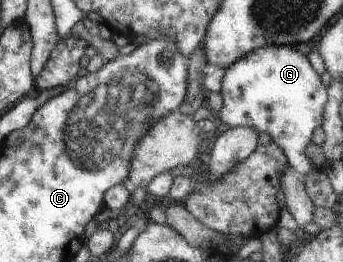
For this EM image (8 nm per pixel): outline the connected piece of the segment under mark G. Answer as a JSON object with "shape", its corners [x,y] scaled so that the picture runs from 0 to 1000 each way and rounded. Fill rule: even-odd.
{"shape":[[[773,172],[697,218],[644,294],[647,408],[627,435],[659,485],[717,481],[778,508],[834,595],[837,622],[875,676],[915,645],[889,569],[910,504],[945,462],[953,332],[892,225],[854,176]]]}

